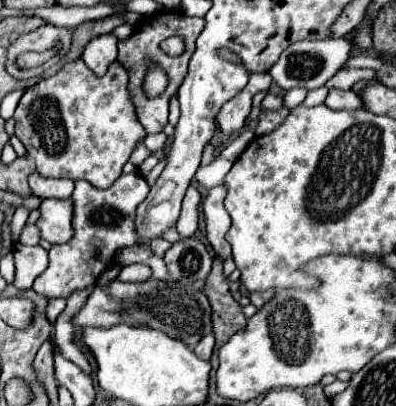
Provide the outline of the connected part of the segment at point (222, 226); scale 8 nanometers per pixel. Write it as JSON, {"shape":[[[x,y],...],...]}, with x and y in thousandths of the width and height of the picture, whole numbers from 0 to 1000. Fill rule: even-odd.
{"shape":[[[566,451],[525,466],[515,490],[510,490],[510,520],[520,534],[525,599],[535,603],[535,613],[561,638],[576,638],[581,633],[581,603],[566,589],[566,579],[581,564],[581,530],[566,515],[566,500],[561,500],[566,485],[571,485],[571,456]]]}

